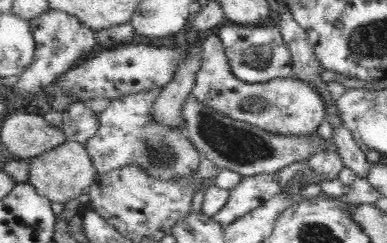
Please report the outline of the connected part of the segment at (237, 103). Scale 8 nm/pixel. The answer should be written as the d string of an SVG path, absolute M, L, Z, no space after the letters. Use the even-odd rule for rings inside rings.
M209 31L201 42L201 68L196 74L195 85L190 94L195 102L219 111L219 114L227 118L249 123L284 138L303 138L317 133L324 122L325 111L323 100L315 88L289 77L266 83L246 83L231 72L223 44L213 31Z

